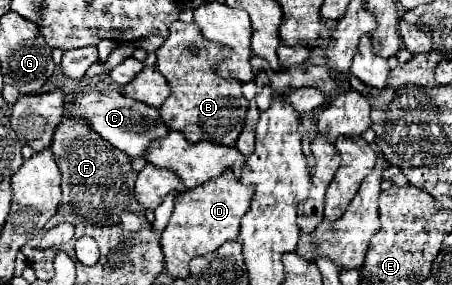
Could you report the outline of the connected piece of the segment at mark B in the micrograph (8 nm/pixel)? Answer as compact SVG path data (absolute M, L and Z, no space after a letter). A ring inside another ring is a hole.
M180 20L172 22L170 36L156 50L156 68L172 86L172 94L162 104L160 116L172 130L182 132L188 142L208 140L220 144L236 144L236 138L244 126L248 102L242 96L240 80L222 78L214 68L214 64L224 62L228 54L228 46L206 40L196 24L184 24ZM192 48L196 48L198 54L192 54Z

